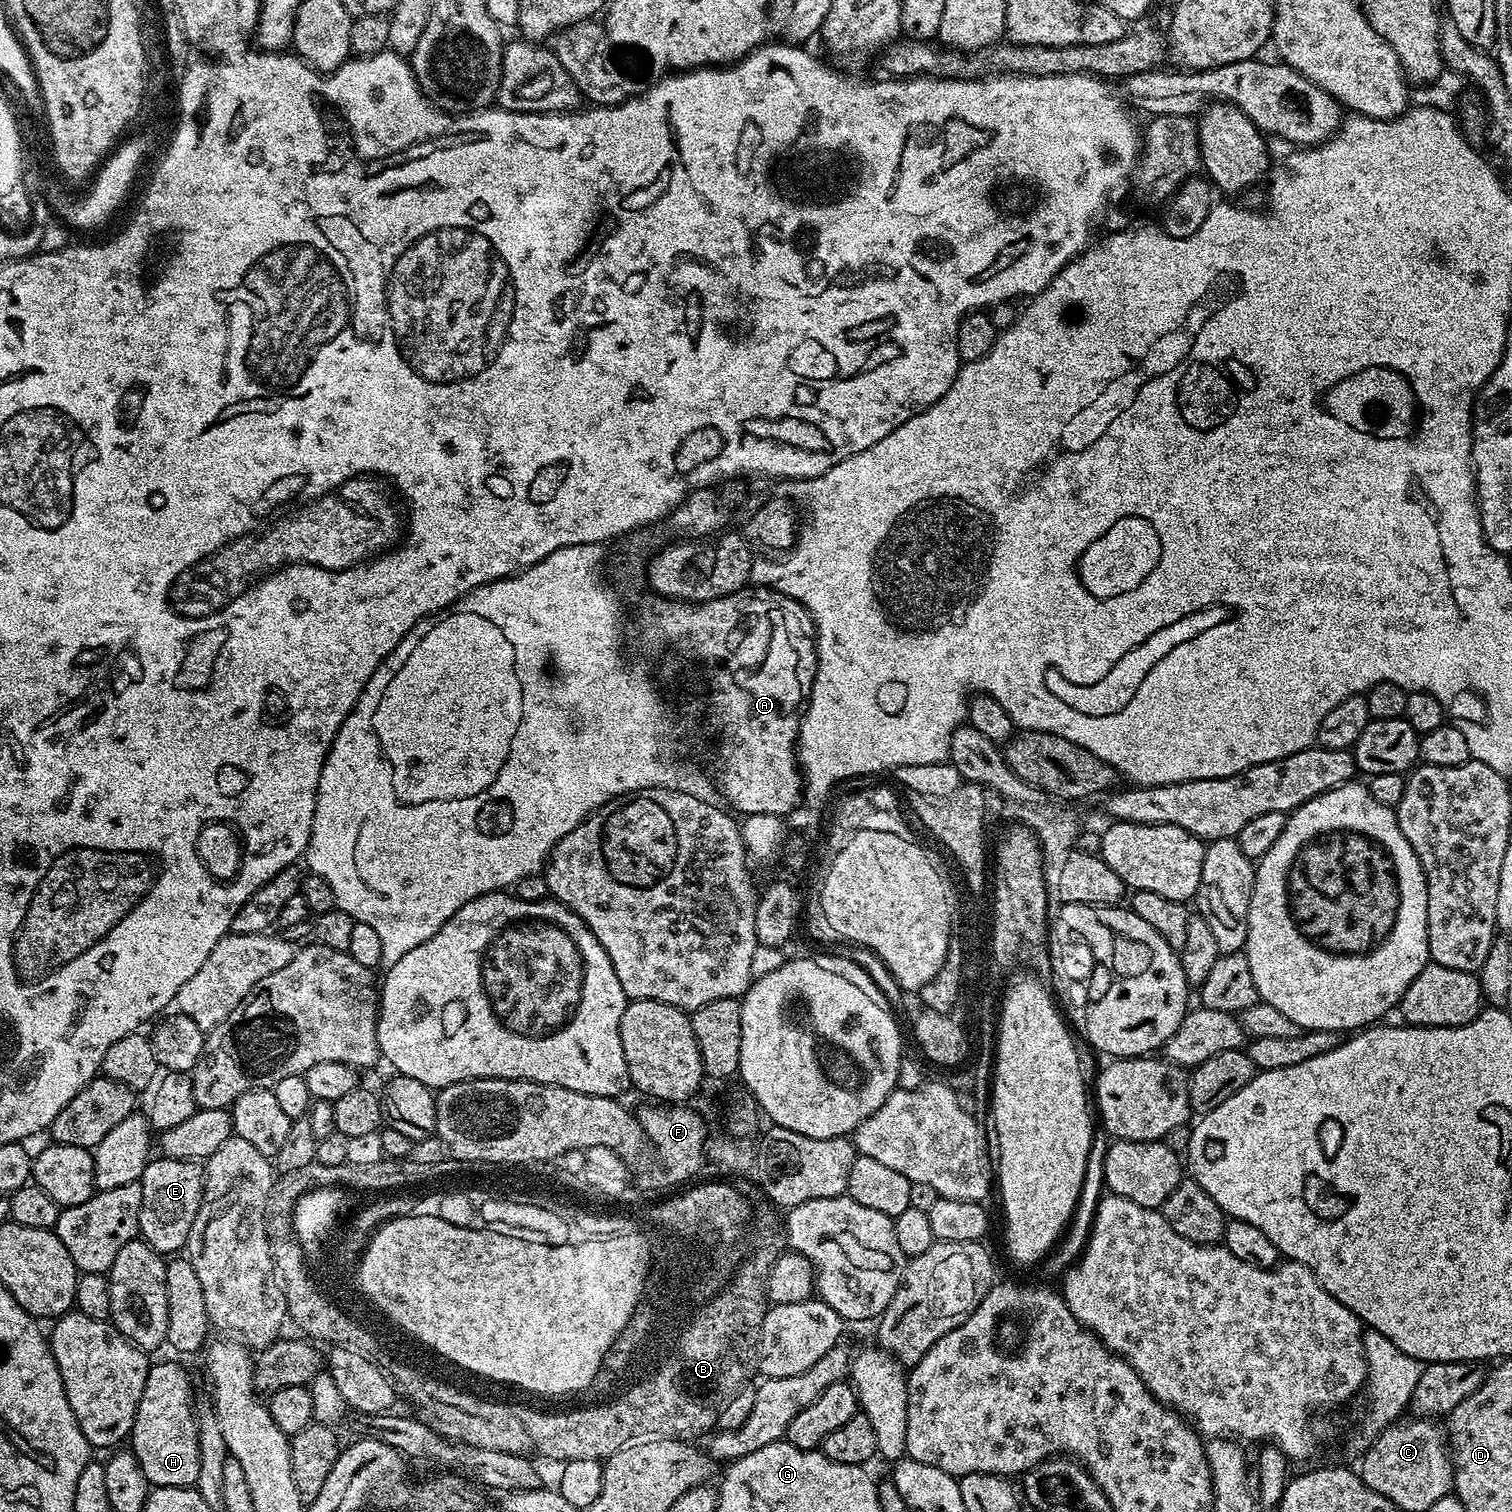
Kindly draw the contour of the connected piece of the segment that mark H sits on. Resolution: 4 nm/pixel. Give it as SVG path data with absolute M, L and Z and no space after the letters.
M172 1360L153 1363L148 1370L142 1402L134 1418L130 1450L142 1466L149 1485L157 1488L190 1488L198 1478L198 1426L197 1413L192 1412L192 1384L188 1372Z

